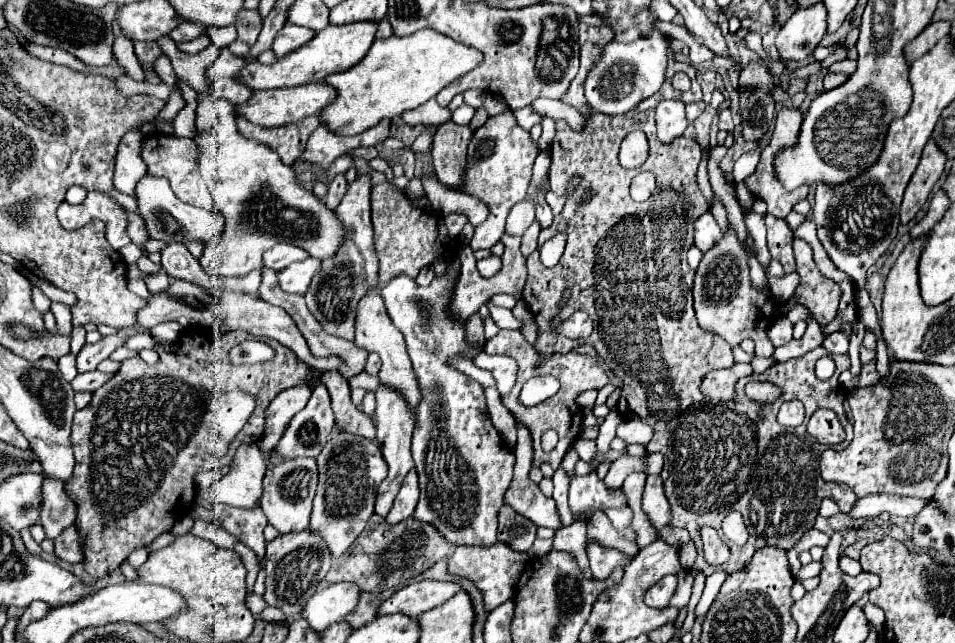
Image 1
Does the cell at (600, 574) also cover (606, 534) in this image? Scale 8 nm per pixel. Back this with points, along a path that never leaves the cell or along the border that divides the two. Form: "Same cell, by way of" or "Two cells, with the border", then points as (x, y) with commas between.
Two cells, with the border (588, 543), (598, 542), (603, 544), (603, 546), (617, 549), (618, 551), (624, 552), (626, 555), (631, 555), (632, 557), (634, 557)

